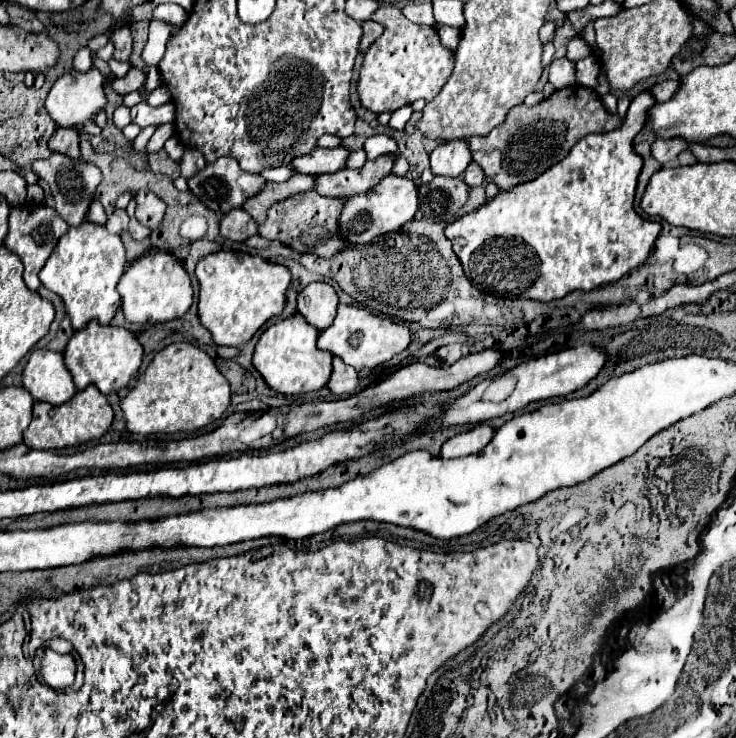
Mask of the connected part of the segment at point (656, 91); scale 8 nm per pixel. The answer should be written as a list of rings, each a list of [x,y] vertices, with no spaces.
[[[661,81],[661,83],[655,83],[653,87],[651,87],[651,93],[655,95],[655,99],[659,101],[659,103],[663,103],[663,101],[669,101],[675,93],[677,93],[677,89],[679,89],[679,81]]]

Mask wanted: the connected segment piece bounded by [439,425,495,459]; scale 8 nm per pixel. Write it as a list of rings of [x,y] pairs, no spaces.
[[[479,425],[471,431],[459,433],[459,435],[451,437],[447,443],[443,443],[443,447],[439,451],[439,457],[441,459],[455,459],[455,457],[465,457],[465,455],[477,453],[491,441],[493,433],[495,431],[487,425]]]

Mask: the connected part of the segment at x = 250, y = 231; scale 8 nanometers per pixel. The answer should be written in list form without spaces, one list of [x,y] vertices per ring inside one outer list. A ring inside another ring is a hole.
[[[233,209],[221,219],[221,235],[231,241],[247,241],[249,237],[257,235],[257,223],[247,215],[243,209]]]

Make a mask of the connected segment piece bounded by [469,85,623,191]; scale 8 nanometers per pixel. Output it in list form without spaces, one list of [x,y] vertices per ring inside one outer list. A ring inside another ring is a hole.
[[[567,87],[555,91],[549,99],[535,107],[517,105],[507,113],[507,119],[483,137],[471,137],[469,147],[473,161],[485,171],[487,179],[493,181],[501,191],[509,191],[521,183],[533,181],[545,169],[553,167],[567,157],[571,147],[589,133],[607,133],[621,125],[619,115],[609,113],[601,97],[587,87]]]

